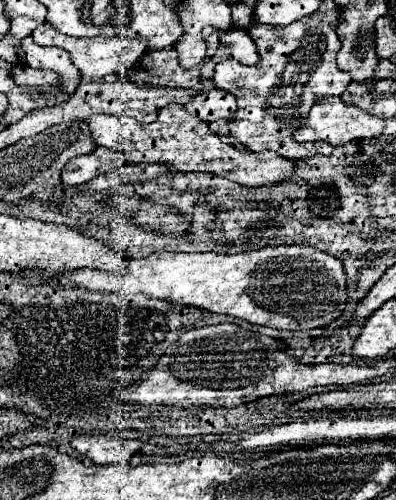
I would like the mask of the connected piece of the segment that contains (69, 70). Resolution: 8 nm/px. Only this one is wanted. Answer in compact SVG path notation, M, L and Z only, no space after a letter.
M25 37L23 41L23 51L25 51L25 61L29 67L37 69L49 69L61 75L61 91L73 93L75 85L79 83L81 75L77 73L75 65L69 61L69 55L63 49L57 47L41 47L33 43L33 37Z

